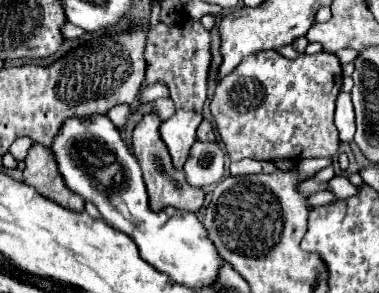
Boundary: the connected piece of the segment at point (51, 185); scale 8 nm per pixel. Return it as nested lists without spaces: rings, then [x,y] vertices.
[[[34,144],[24,162],[24,184],[32,186],[36,192],[40,192],[40,196],[54,200],[56,204],[62,204],[68,210],[84,210],[84,200],[66,188],[52,158],[52,152],[46,146]]]

